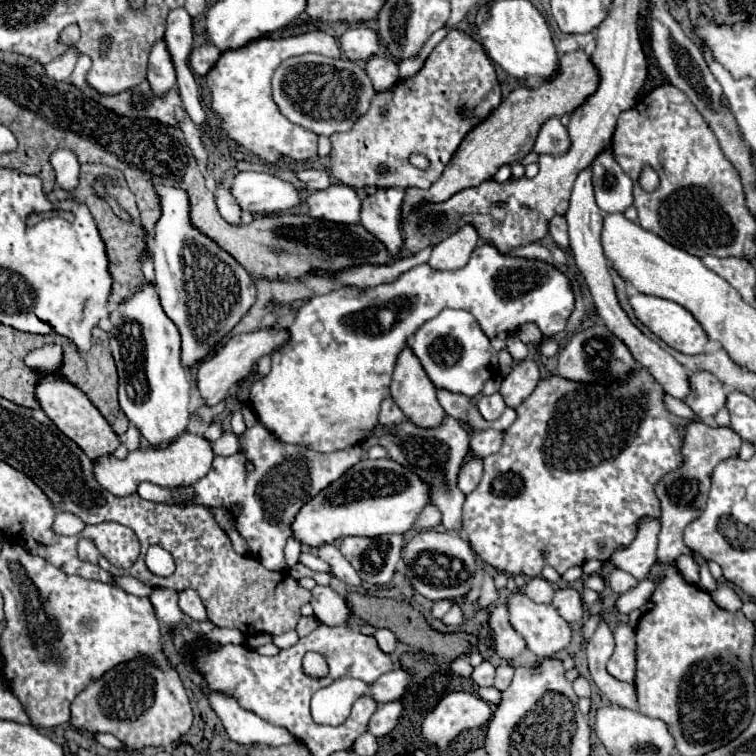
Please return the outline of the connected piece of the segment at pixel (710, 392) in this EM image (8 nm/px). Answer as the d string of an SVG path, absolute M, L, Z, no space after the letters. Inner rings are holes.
M695 371L689 375L689 395L685 403L701 421L713 417L725 405L725 397L727 391L715 375L707 371Z

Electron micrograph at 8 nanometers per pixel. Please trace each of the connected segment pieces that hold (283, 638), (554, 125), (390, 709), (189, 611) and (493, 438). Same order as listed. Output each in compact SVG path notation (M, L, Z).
M287 631L287 633L279 635L279 637L273 637L273 643L275 643L279 649L287 649L287 647L295 645L297 641L299 641L299 635L297 635L295 631Z
M551 117L541 127L533 151L535 153L547 153L547 155L561 157L561 155L565 155L569 151L569 147L571 147L571 139L569 139L567 127L557 117Z
M391 701L391 703L381 703L377 707L377 711L371 715L367 731L375 737L383 737L387 735L393 727L395 727L395 719L399 719L401 715L401 703L399 701Z
M185 589L185 591L179 593L179 607L191 619L197 619L197 621L205 621L207 619L203 603L201 603L199 595L193 589Z
M483 429L475 431L471 435L471 453L477 457L487 457L491 453L497 453L503 445L503 431L497 429Z

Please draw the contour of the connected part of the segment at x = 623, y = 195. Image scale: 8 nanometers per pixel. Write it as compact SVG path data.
M599 153L593 161L595 199L603 213L623 213L633 205L633 181L611 153Z

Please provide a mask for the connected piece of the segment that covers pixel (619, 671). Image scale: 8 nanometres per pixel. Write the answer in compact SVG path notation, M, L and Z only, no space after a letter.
M621 623L615 629L615 651L607 663L607 671L619 679L633 683L635 679L635 629Z

